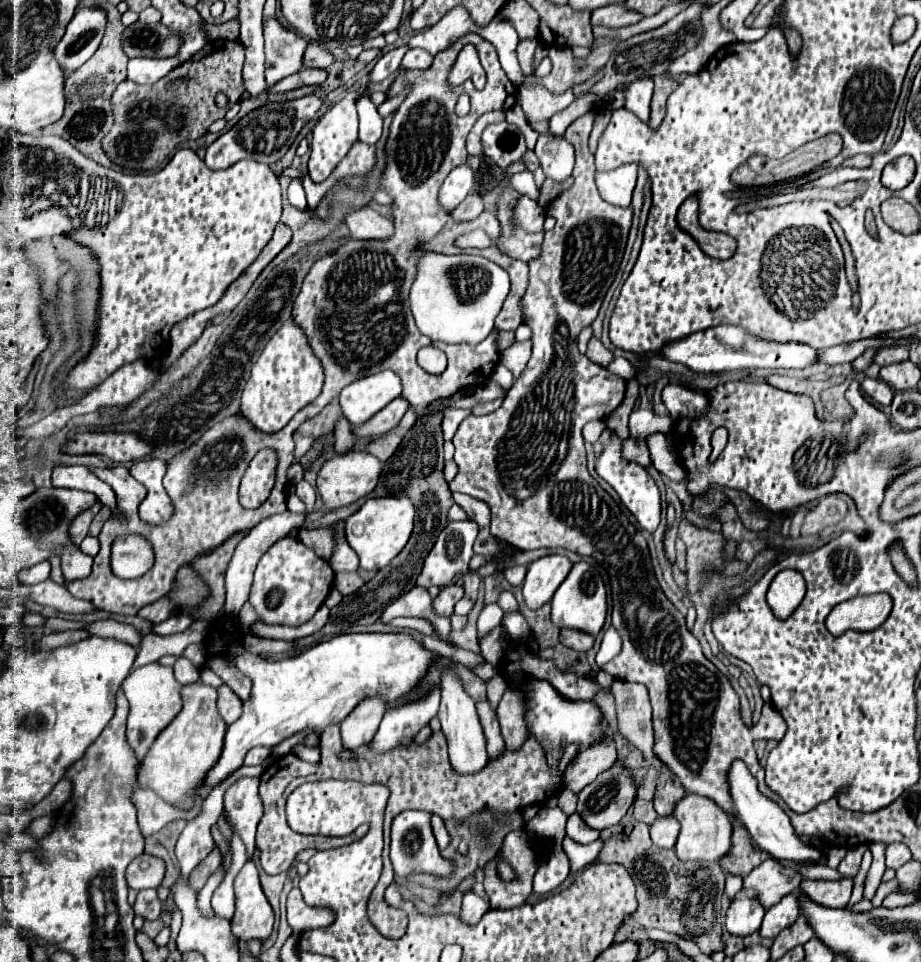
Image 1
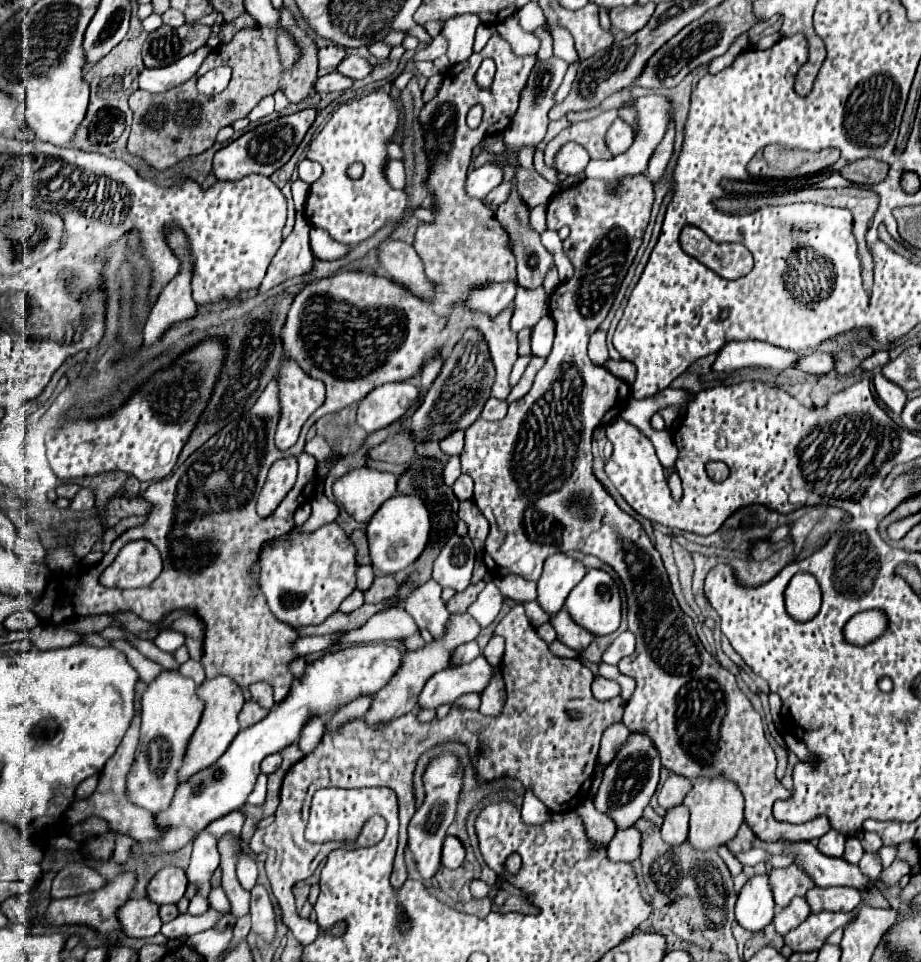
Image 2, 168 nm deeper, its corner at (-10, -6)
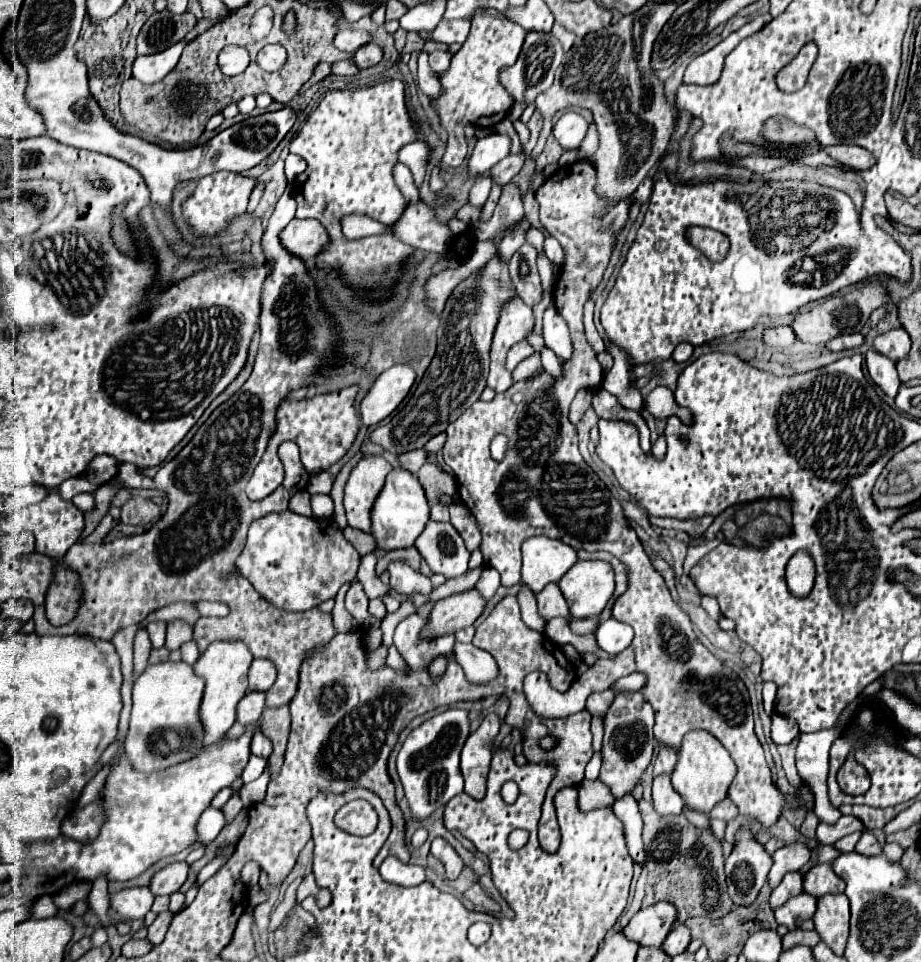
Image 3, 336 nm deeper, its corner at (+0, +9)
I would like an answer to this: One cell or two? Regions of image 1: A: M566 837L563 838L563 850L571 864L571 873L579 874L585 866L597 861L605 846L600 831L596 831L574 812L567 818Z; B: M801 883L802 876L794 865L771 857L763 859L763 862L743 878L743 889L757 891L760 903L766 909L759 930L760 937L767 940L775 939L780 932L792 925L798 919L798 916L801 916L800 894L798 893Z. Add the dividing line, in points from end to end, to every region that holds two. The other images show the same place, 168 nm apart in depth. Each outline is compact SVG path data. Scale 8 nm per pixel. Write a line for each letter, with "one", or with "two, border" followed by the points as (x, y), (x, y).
A: two, border (567, 836), (581, 844), (590, 843), (599, 837)
B: two, border (797, 892), (786, 893), (774, 905), (766, 909)

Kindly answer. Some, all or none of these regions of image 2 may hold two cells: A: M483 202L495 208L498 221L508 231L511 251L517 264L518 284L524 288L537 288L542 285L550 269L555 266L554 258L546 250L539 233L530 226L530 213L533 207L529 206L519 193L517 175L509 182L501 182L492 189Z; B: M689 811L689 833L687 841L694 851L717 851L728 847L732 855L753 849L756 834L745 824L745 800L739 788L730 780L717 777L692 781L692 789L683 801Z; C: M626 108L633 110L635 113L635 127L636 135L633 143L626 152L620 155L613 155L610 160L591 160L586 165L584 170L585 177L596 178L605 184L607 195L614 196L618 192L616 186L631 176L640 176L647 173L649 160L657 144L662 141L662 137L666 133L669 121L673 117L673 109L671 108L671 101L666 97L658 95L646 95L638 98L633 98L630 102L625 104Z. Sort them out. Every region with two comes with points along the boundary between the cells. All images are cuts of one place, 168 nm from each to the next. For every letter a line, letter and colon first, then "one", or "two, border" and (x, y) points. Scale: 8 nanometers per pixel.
A: two, border (510, 181), (506, 199), (496, 208)
B: two, border (744, 823), (737, 829), (736, 835), (727, 846)
C: one

